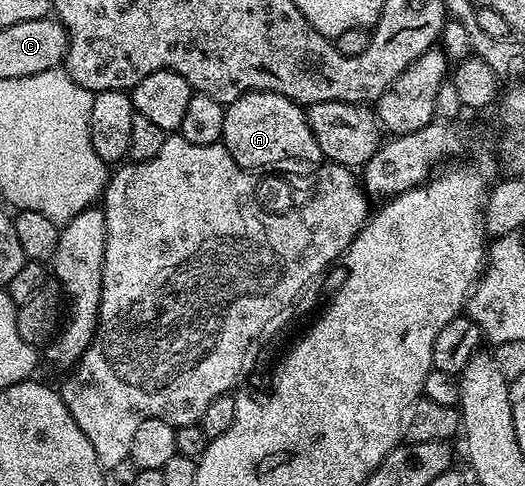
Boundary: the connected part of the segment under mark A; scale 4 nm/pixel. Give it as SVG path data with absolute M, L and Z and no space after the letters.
M247 93L227 106L222 123L222 143L226 151L230 151L234 163L249 171L260 171L263 165L276 165L279 161L316 163L322 157L307 112L277 93Z

